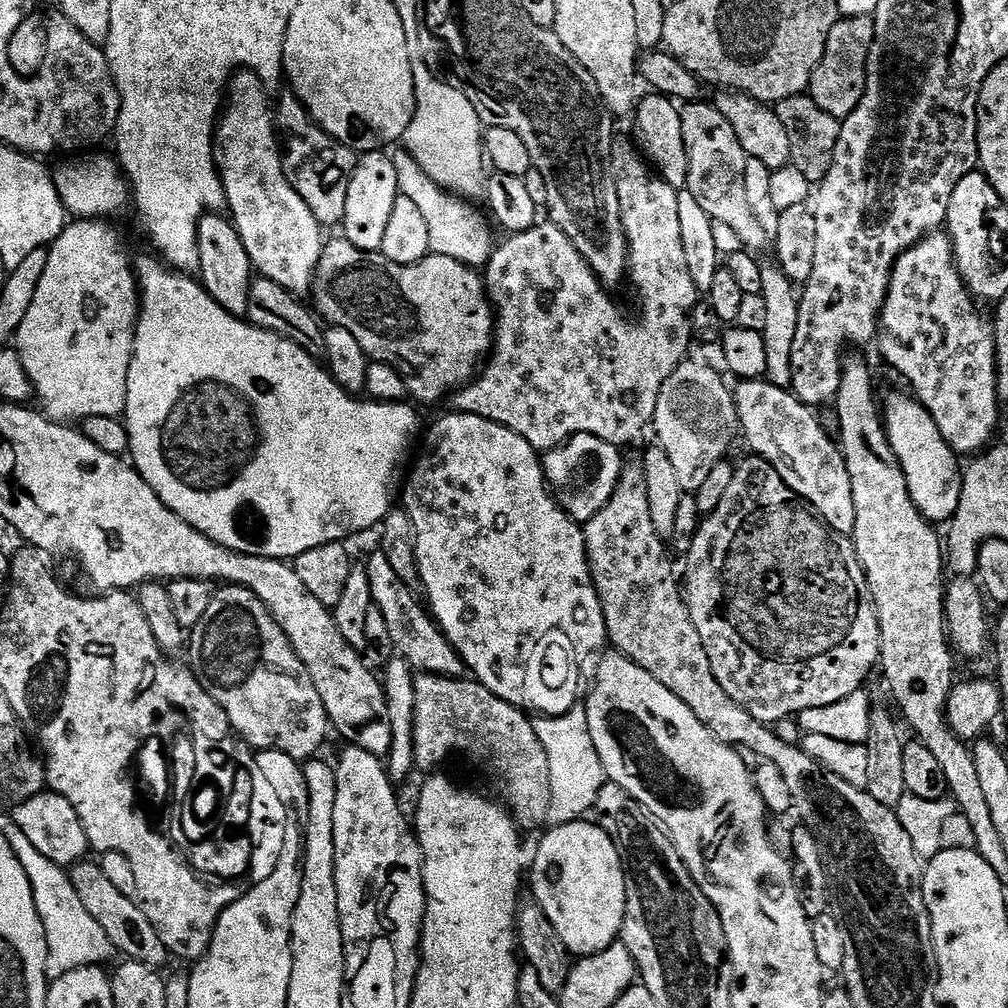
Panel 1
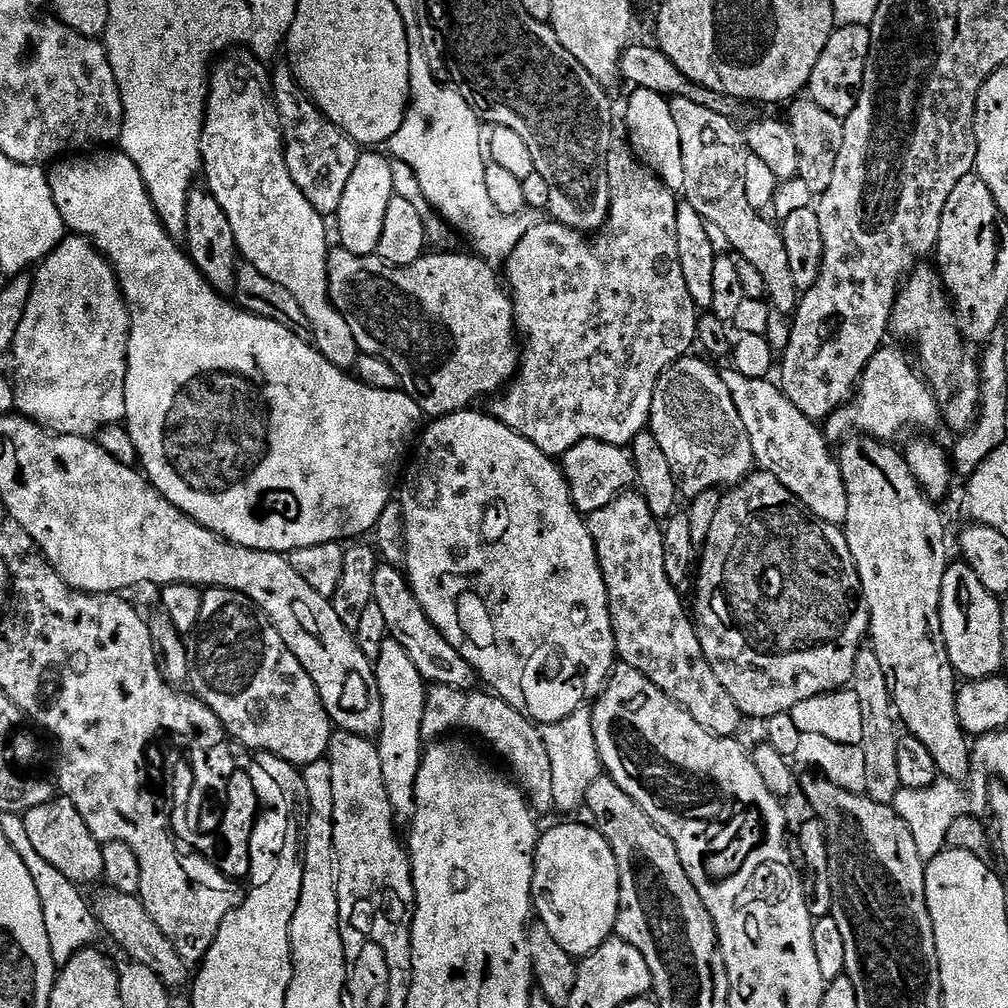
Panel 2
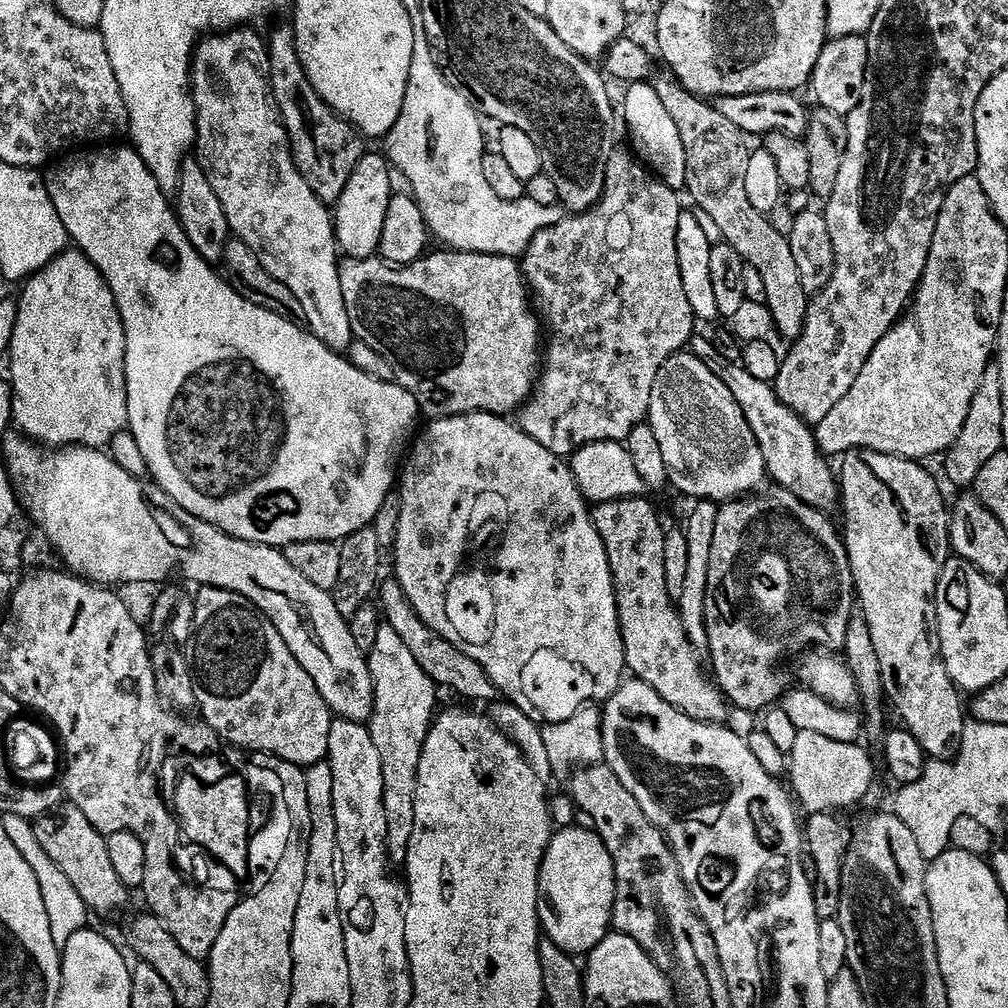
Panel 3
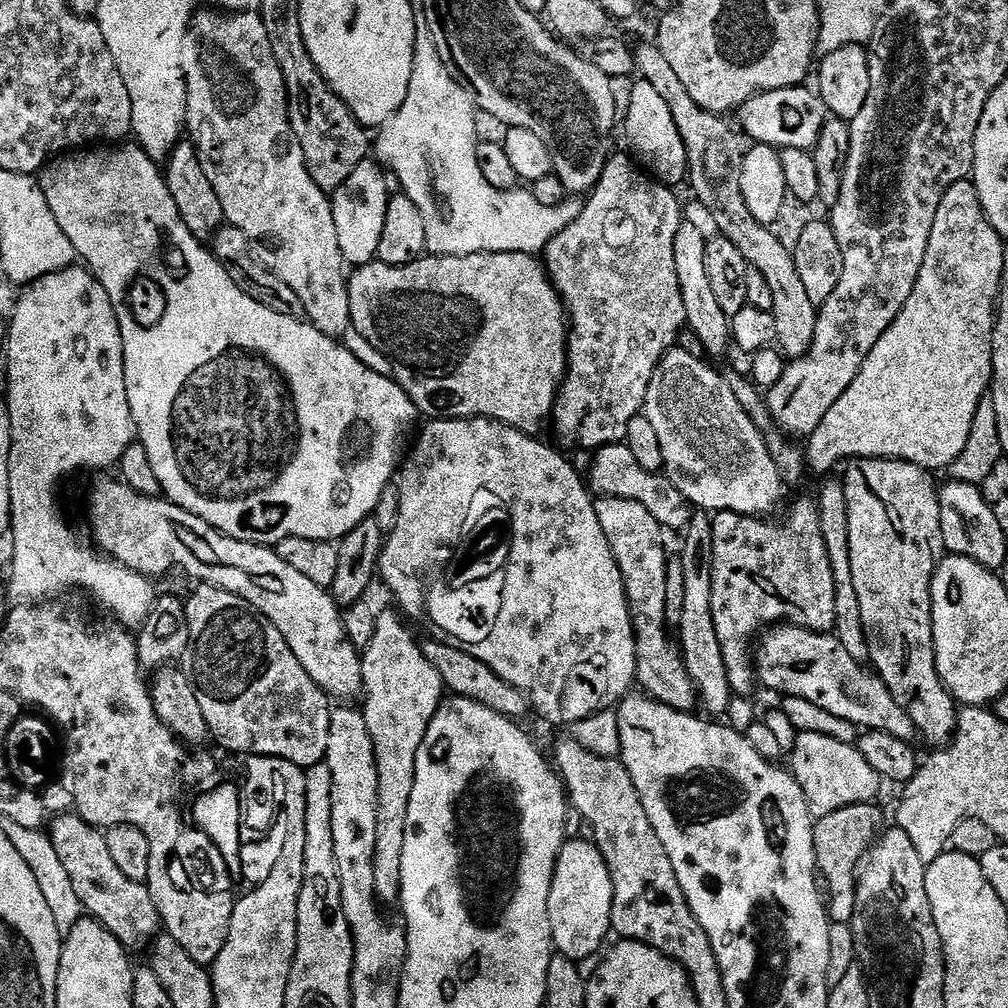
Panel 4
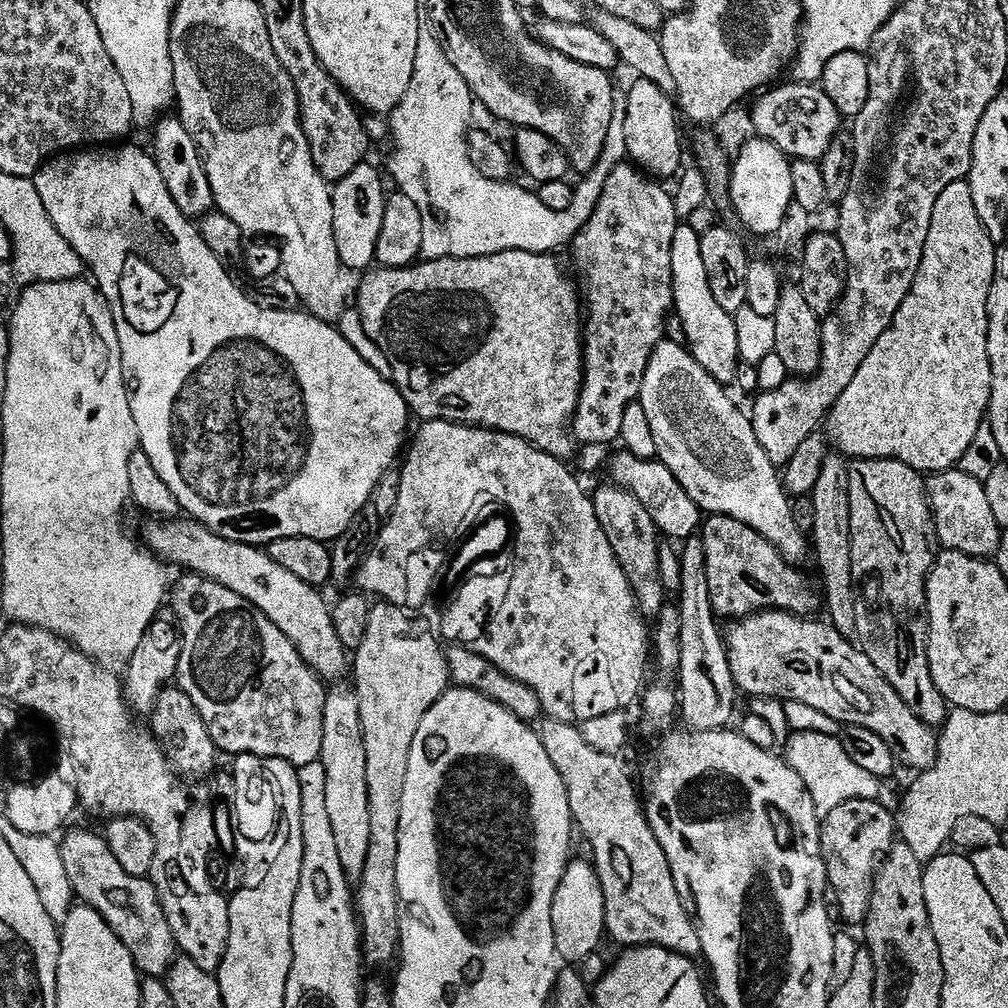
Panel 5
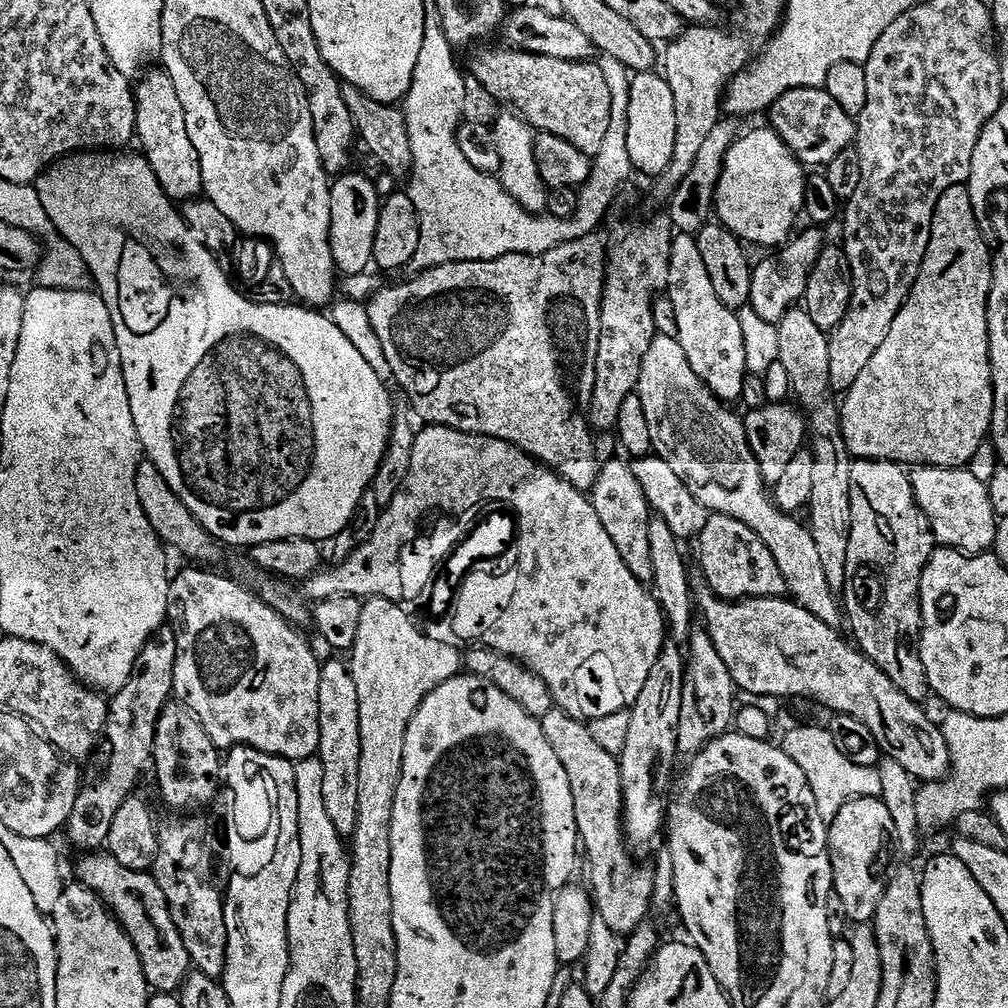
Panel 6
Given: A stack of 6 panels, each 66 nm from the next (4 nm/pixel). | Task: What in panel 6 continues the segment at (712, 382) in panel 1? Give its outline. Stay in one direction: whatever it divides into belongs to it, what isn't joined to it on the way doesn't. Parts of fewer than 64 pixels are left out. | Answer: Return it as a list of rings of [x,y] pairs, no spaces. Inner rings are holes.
[[[656,335],[654,342],[650,342],[650,350],[646,350],[646,358],[642,362],[642,374],[638,385],[638,395],[642,402],[642,410],[646,410],[646,422],[650,422],[650,438],[652,452],[661,456],[686,482],[686,490],[706,506],[709,513],[718,516],[738,518],[774,554],[774,562],[778,562],[778,570],[782,570],[782,578],[788,587],[788,596],[797,604],[810,610],[814,618],[826,622],[826,626],[840,630],[846,624],[846,612],[838,599],[837,593],[832,591],[830,582],[826,582],[826,570],[822,567],[818,549],[814,546],[811,528],[796,521],[795,515],[780,509],[770,495],[769,485],[764,483],[762,470],[758,466],[758,458],[754,458],[754,450],[750,450],[750,442],[746,438],[743,419],[731,412],[725,401],[719,400],[715,394],[694,374],[694,366],[686,362],[686,350],[682,350],[680,341]]]

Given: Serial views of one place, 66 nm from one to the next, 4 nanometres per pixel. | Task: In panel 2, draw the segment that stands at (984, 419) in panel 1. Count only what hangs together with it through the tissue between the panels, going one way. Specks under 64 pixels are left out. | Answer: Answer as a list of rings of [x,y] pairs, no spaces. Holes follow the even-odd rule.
[[[917,266],[903,281],[900,294],[894,302],[891,335],[900,340],[909,340],[916,347],[924,363],[923,375],[937,393],[952,392],[952,401],[946,404],[942,416],[956,434],[967,432],[980,412],[980,369],[977,361],[968,357],[969,345],[960,330],[955,307],[945,289],[942,277],[935,267]]]

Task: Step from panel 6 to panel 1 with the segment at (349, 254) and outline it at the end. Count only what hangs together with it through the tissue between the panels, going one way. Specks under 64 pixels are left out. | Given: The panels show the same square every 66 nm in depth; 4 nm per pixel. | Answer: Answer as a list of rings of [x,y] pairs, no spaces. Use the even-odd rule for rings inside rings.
[[[387,151],[363,153],[356,161],[356,169],[350,178],[350,190],[346,194],[346,214],[342,225],[343,239],[348,240],[363,252],[379,252],[382,237],[386,235],[386,225],[390,222],[390,214],[394,210],[394,202],[400,195],[398,186],[398,170],[394,170],[394,162]]]

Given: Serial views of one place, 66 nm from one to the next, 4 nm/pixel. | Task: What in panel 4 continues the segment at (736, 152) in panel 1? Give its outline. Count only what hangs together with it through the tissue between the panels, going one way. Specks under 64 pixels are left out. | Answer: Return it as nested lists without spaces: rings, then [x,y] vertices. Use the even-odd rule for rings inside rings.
[[[641,43],[635,49],[635,71],[639,79],[650,82],[654,91],[670,106],[670,114],[674,114],[674,122],[678,126],[678,134],[682,134],[682,142],[688,155],[687,179],[692,180],[692,188],[700,199],[700,204],[712,215],[716,223],[715,231],[721,236],[730,238],[742,258],[746,258],[749,268],[758,270],[762,278],[766,278],[766,286],[770,286],[772,299],[771,314],[774,318],[775,347],[789,361],[797,360],[808,354],[814,340],[814,326],[818,306],[810,302],[806,295],[806,285],[798,275],[798,266],[794,266],[792,251],[771,233],[769,225],[760,224],[750,214],[744,201],[740,185],[741,157],[736,156],[736,140],[728,129],[723,115],[707,112],[686,94],[686,86],[682,86],[678,74],[666,62],[666,54],[655,43]]]

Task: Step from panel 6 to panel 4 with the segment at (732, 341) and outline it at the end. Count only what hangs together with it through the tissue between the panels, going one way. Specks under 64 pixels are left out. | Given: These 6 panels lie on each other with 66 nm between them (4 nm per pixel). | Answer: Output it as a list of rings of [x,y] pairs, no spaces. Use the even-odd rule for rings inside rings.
[[[681,223],[678,230],[678,238],[674,238],[674,266],[678,269],[678,286],[682,286],[682,302],[686,306],[687,327],[698,336],[705,353],[709,357],[723,357],[730,343],[730,318],[722,314],[722,309],[718,307],[718,301],[714,299],[710,278],[706,278],[706,246],[708,241],[705,232],[703,233],[696,224]]]

